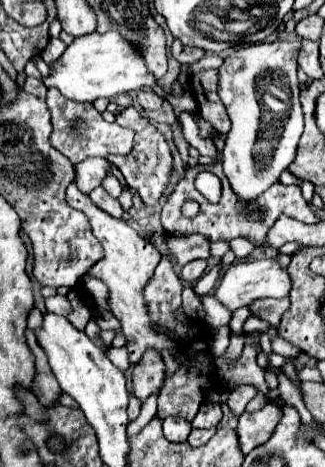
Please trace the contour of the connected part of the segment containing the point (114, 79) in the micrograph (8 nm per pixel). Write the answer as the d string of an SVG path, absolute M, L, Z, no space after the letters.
M110 30L106 34L92 32L76 38L56 62L48 64L48 68L50 74L42 78L44 86L58 88L58 92L76 102L94 102L100 96L114 98L142 86L152 86L156 92L160 90L152 74L146 70L142 56L118 34L118 30Z

